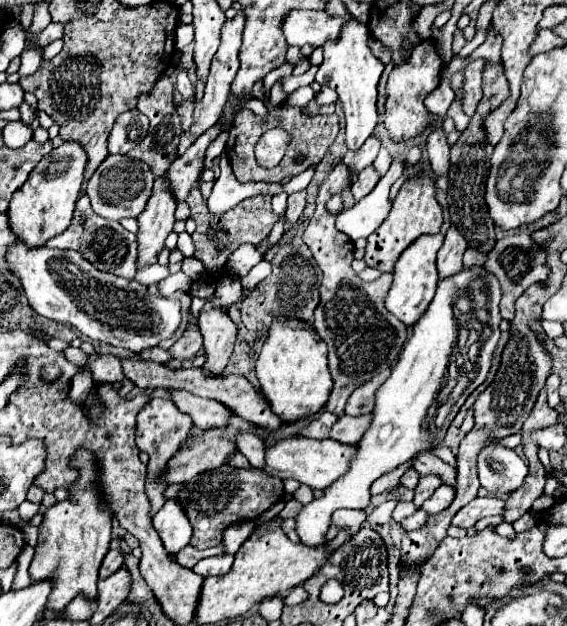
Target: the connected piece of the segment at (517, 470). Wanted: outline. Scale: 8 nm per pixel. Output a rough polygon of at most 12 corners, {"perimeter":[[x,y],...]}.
{"perimeter":[[490,443],[478,455],[480,485],[508,495],[528,465],[514,449]]}

